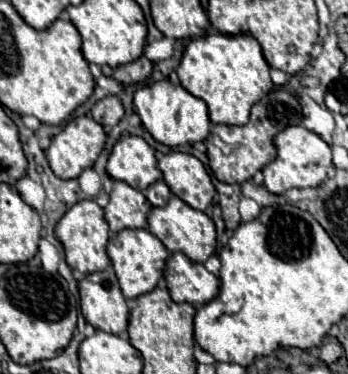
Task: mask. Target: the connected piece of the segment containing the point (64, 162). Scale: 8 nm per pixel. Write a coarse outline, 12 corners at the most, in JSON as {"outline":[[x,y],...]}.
{"outline":[[91,117],[71,119],[47,149],[53,173],[77,179],[105,147]]}

